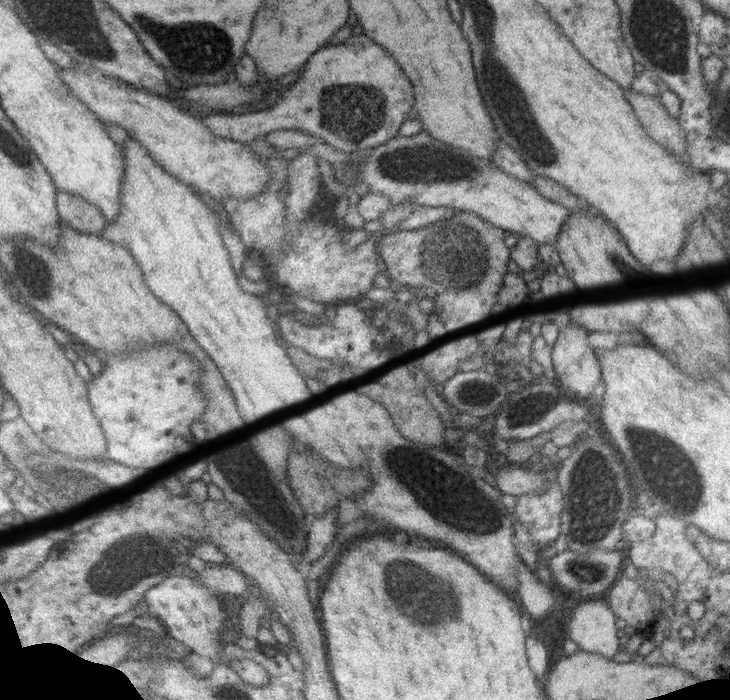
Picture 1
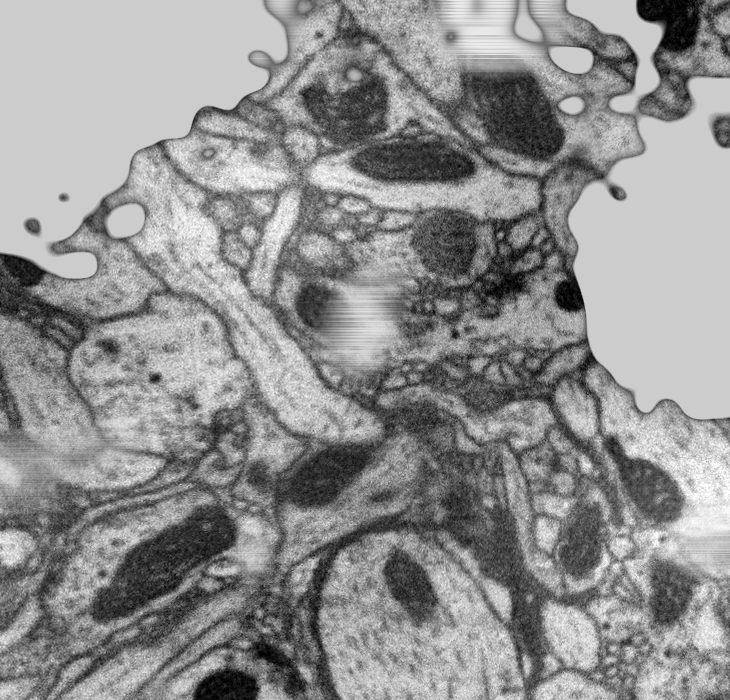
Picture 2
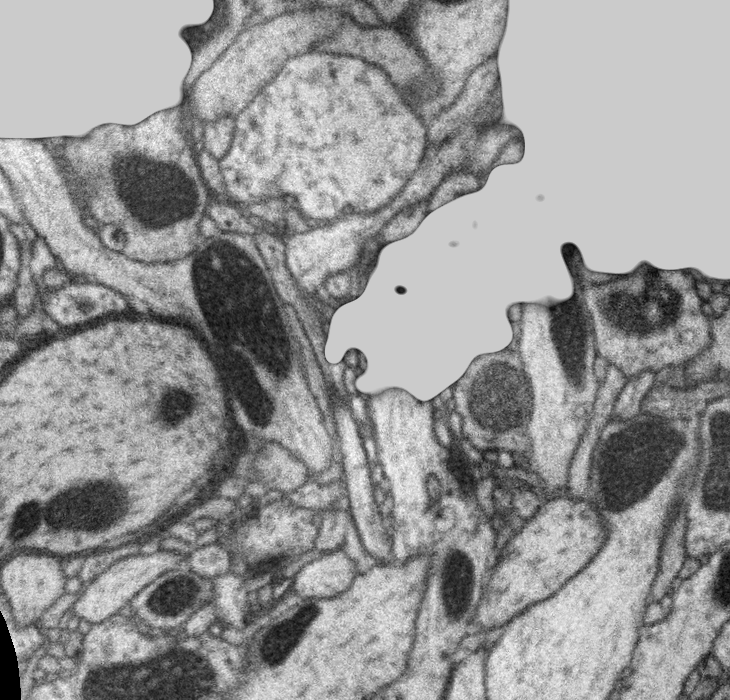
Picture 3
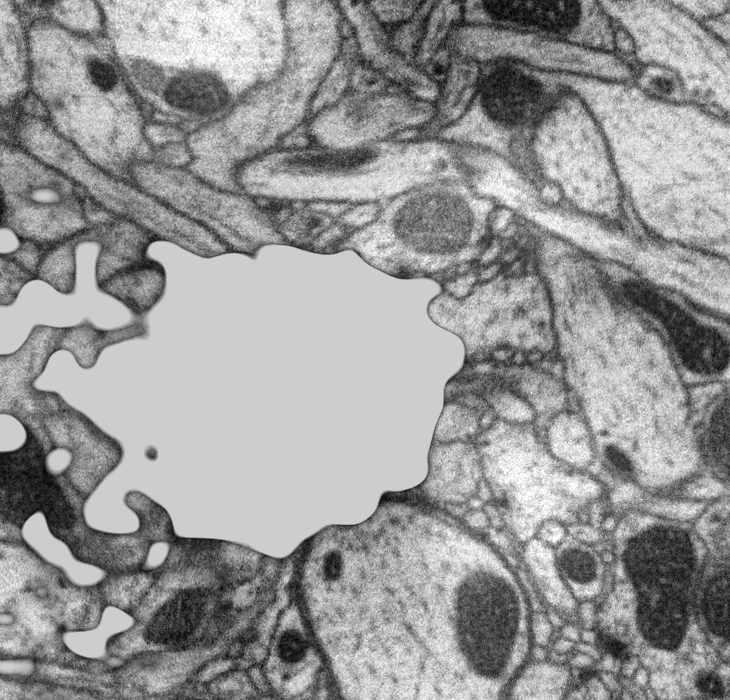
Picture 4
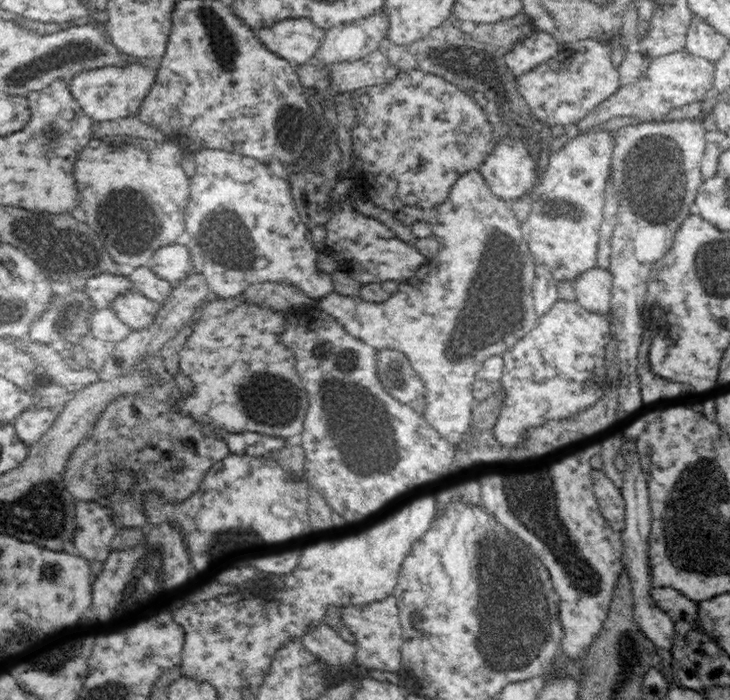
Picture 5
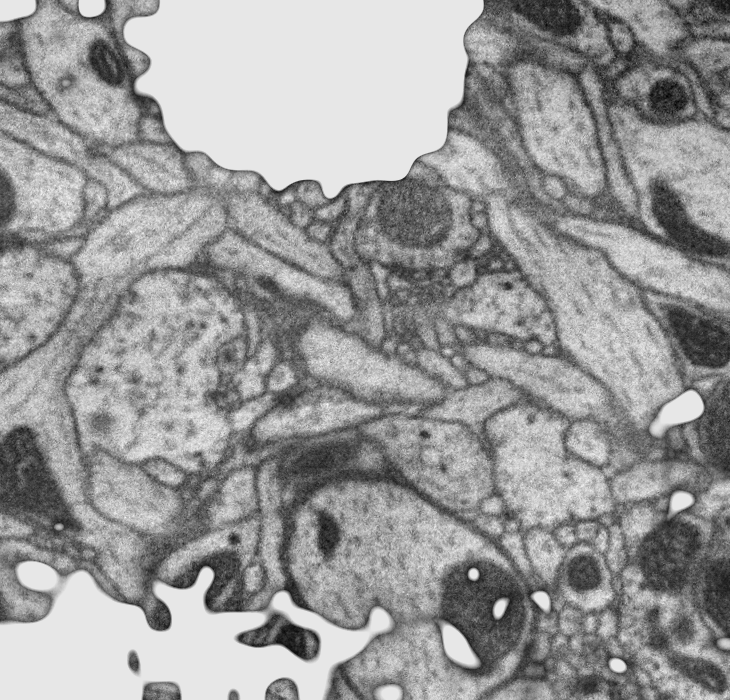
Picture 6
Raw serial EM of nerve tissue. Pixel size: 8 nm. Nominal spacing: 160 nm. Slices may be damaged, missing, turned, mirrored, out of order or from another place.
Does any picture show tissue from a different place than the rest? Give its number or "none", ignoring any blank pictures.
5

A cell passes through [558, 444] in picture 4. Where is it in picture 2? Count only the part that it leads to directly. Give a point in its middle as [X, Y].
[575, 407]

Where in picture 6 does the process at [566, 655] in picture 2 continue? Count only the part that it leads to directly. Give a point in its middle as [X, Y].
[545, 554]

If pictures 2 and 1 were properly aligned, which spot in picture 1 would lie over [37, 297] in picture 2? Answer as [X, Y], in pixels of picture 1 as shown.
[47, 310]

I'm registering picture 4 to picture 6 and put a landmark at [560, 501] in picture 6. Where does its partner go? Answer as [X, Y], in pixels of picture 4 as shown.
[549, 505]

